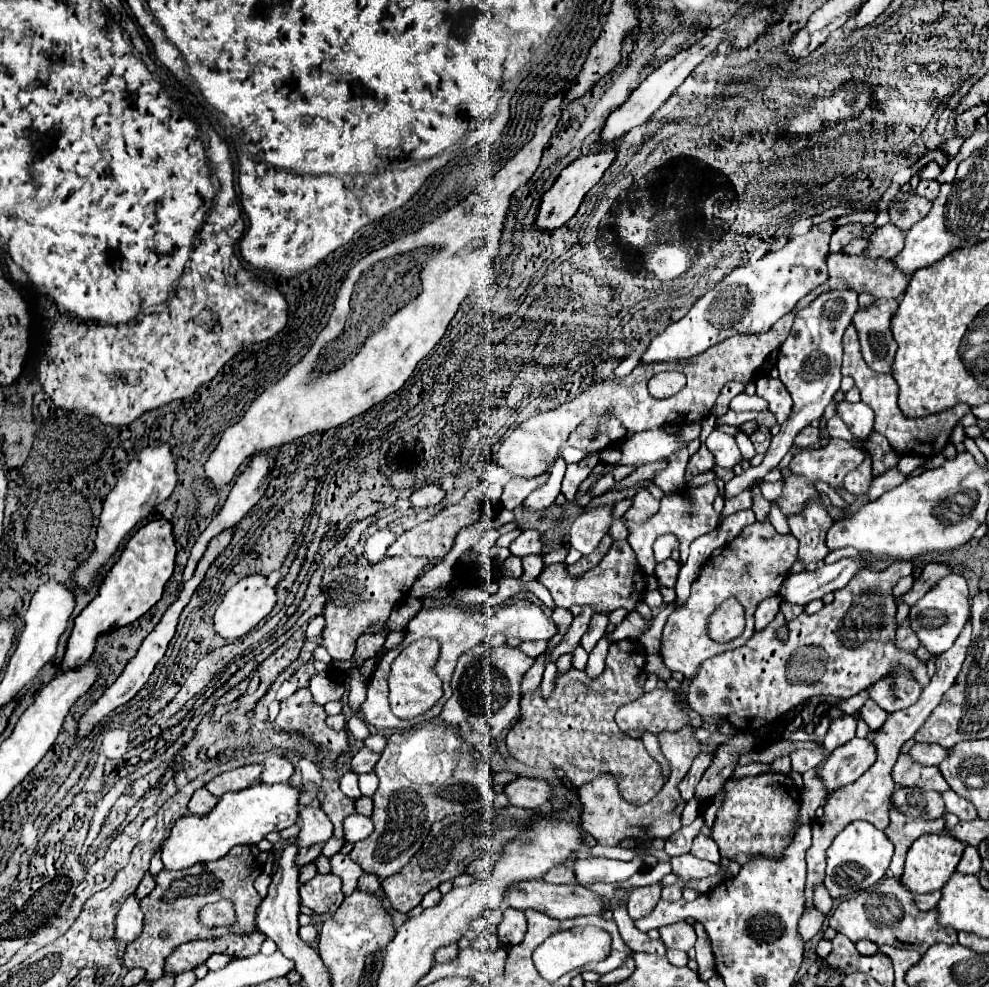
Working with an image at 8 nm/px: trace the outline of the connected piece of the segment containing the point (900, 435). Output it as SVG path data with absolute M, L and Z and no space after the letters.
M850 325L844 333L844 363L842 363L842 375L850 375L856 381L856 387L860 389L861 401L864 401L876 415L876 425L874 429L884 435L890 445L900 451L900 453L922 453L922 455L932 455L932 453L940 453L944 449L944 445L948 443L952 429L956 427L958 419L964 417L966 413L970 413L970 407L966 403L958 403L952 409L922 417L922 419L908 419L906 415L902 415L896 397L898 397L898 385L894 381L892 375L878 375L874 373L862 359L860 353L860 343L858 343L858 331L854 325Z

